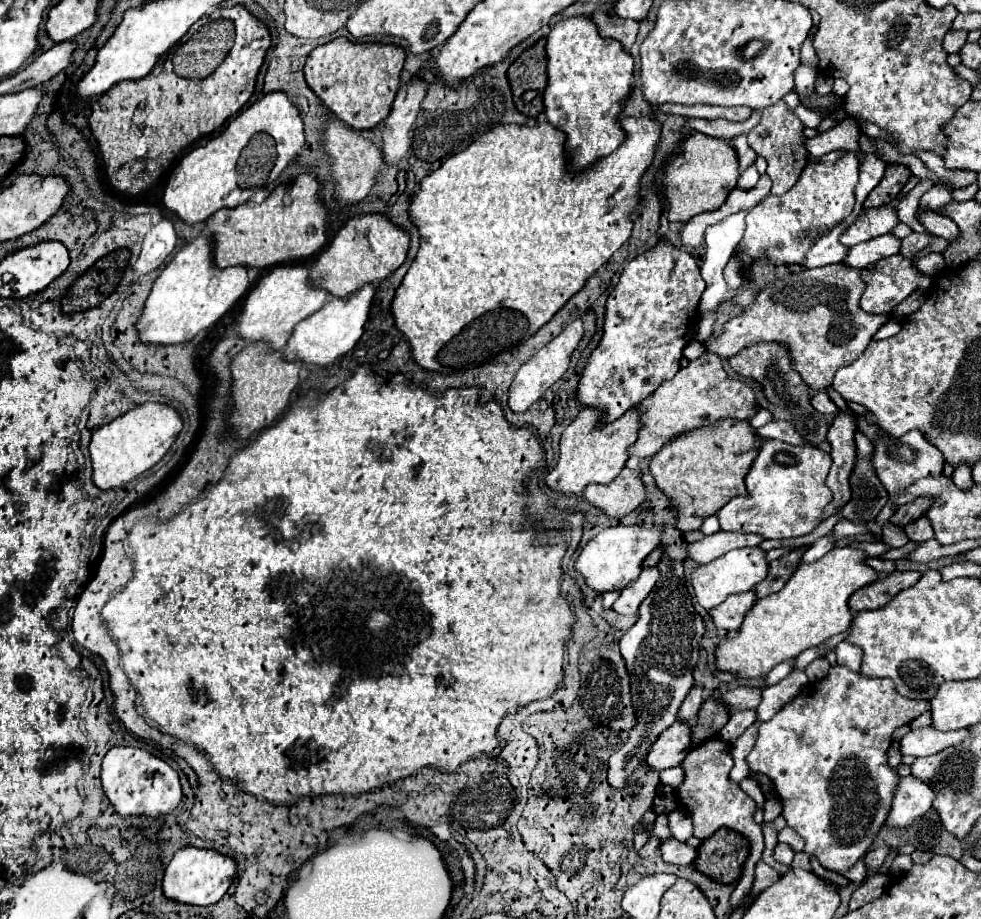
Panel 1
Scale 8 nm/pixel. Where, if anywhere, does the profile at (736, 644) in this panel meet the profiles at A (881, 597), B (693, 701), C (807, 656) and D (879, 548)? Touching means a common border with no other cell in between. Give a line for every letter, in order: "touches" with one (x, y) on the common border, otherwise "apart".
A: touches (857, 590)
B: apart
C: touches (806, 649)
D: touches (859, 548)

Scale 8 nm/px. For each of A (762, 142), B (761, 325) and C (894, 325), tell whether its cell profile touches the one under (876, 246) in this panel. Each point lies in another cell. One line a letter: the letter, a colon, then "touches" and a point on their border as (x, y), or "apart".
A: apart
B: touches (851, 266)
C: apart

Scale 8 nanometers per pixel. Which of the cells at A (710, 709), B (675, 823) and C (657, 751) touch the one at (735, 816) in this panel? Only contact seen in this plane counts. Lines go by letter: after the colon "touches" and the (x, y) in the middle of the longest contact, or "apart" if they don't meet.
A: touches (704, 742)
B: touches (689, 817)
C: touches (685, 756)

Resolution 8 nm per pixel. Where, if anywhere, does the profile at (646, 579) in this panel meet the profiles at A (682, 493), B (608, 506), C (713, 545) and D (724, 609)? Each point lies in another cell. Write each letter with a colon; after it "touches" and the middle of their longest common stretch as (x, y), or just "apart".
A: apart
B: apart
C: apart
D: apart

